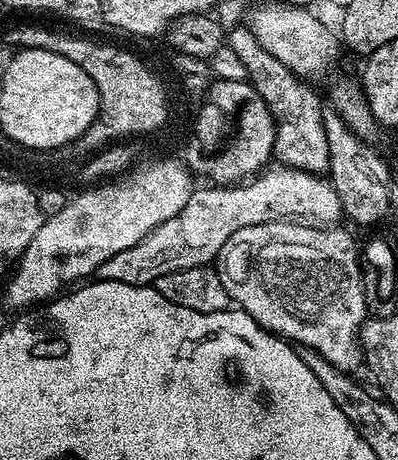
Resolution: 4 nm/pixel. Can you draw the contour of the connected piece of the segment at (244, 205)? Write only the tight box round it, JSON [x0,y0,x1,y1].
[97,166,344,286]

